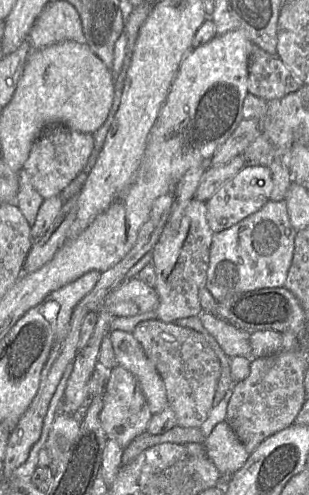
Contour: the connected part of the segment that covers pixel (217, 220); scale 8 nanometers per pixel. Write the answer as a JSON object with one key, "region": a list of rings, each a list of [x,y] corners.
{"region":[[[246,165],[233,178],[225,182],[207,200],[207,220],[214,233],[226,230],[249,215],[259,211],[269,200],[273,182],[271,170],[262,165]]]}

